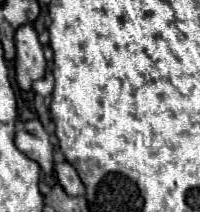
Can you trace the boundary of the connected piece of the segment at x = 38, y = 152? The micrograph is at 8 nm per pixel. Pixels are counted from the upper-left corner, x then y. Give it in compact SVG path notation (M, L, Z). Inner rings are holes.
M28 120L22 124L16 132L16 146L28 158L36 160L46 176L52 176L52 144L40 120Z

